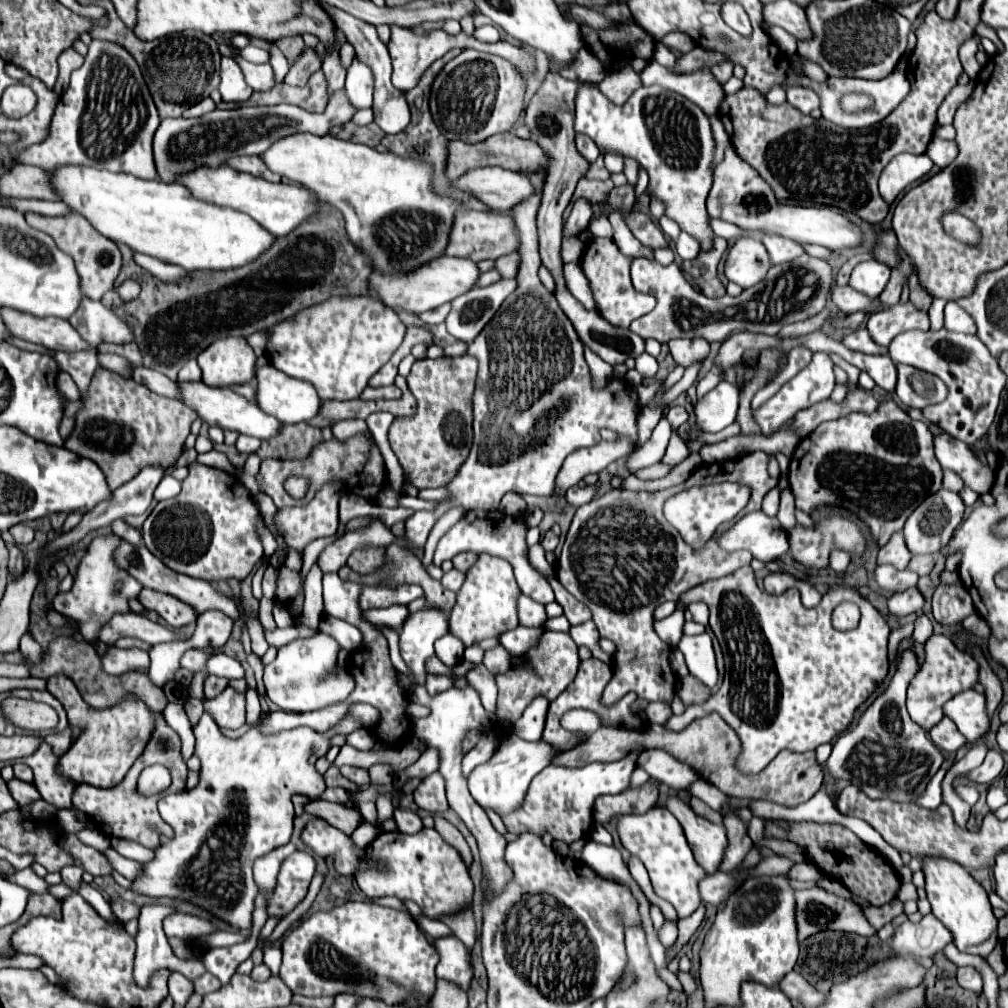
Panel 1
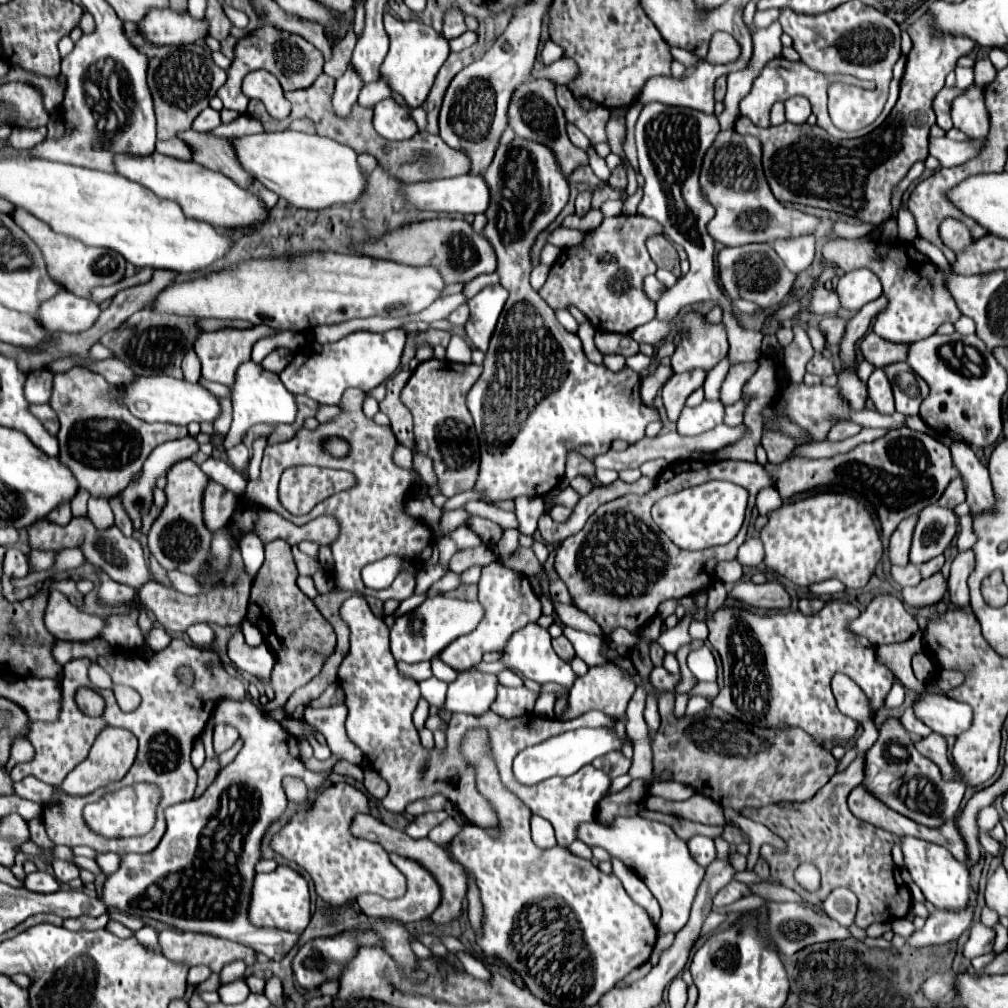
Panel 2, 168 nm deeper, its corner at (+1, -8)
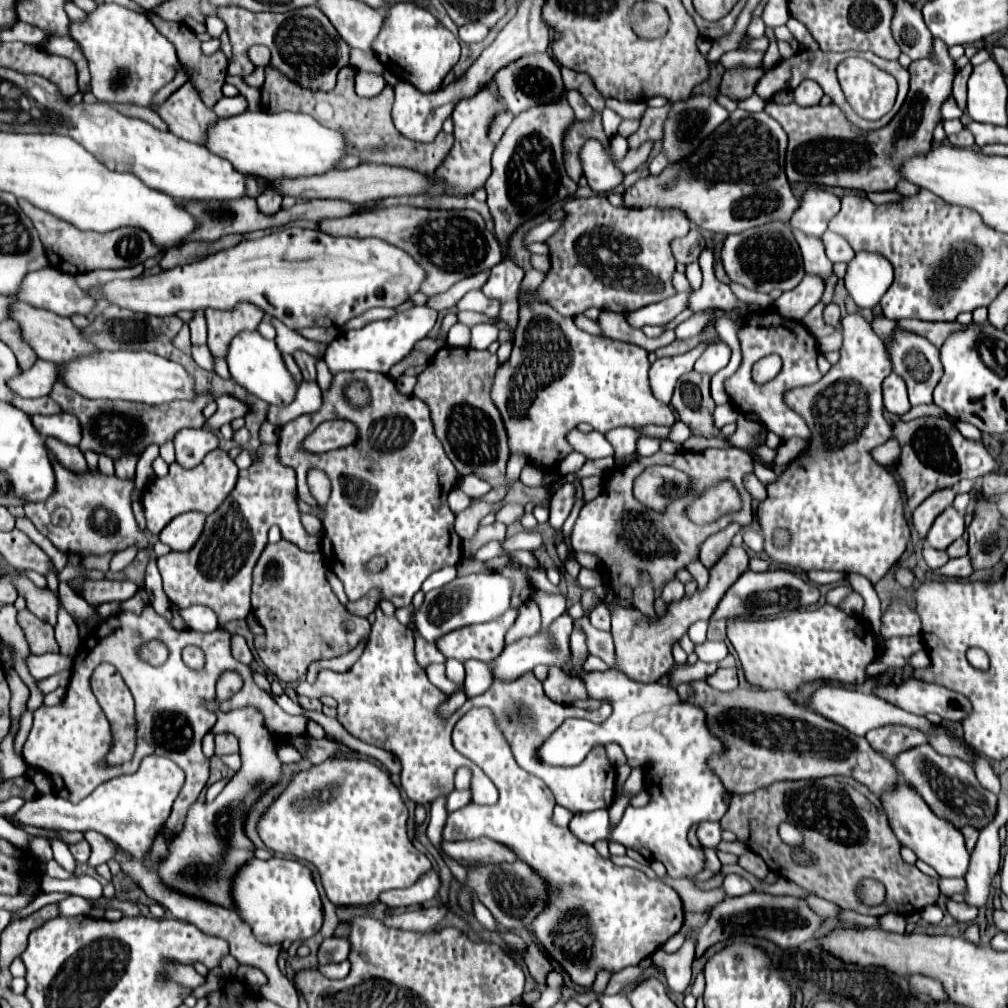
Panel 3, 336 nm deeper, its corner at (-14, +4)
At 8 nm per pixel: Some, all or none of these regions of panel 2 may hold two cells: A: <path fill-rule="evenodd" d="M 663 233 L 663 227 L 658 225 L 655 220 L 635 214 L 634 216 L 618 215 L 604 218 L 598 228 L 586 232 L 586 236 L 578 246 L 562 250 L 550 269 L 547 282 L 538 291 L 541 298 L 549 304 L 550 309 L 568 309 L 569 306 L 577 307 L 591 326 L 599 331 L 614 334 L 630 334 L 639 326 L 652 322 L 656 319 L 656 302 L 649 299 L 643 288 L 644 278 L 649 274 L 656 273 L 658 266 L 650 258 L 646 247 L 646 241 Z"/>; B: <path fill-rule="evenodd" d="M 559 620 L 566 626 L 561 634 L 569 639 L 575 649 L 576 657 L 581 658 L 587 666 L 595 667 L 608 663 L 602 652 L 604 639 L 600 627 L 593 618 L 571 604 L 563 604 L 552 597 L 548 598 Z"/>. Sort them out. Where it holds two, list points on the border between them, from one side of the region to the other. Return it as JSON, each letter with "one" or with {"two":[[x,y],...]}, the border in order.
{"A":"one","B":{"two":[[566,627],[570,626],[601,635]]}}

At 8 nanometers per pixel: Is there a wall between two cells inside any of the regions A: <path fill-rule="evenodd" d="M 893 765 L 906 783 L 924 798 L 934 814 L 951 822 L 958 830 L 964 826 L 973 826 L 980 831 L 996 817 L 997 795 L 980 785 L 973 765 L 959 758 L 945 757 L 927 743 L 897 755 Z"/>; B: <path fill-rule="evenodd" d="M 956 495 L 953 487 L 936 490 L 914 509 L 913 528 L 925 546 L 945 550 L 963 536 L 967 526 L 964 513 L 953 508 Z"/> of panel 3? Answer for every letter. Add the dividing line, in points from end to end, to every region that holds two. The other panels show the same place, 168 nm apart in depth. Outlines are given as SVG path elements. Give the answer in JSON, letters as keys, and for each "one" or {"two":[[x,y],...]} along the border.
{"A":"one","B":{"two":[[952,506],[947,507],[933,521],[923,541]]}}

